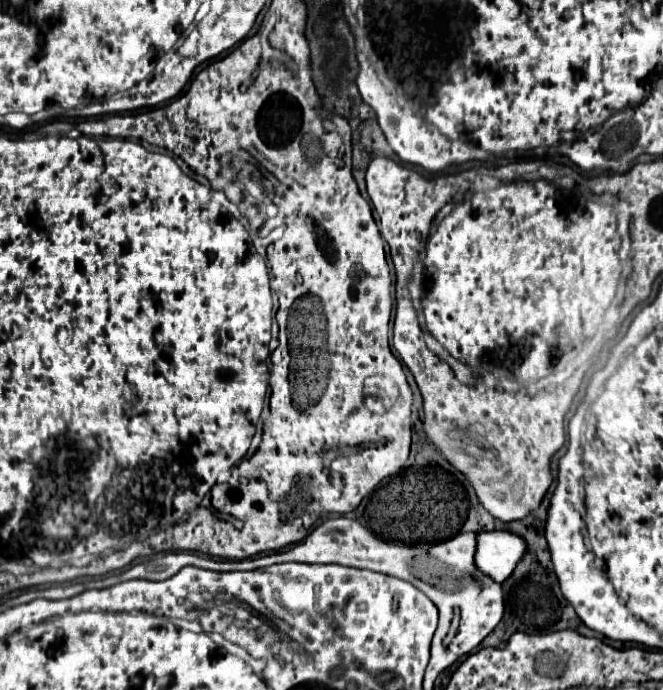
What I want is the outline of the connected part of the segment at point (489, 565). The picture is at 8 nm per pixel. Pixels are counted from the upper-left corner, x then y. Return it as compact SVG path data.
M481 531L477 533L475 549L475 569L489 575L493 581L501 583L515 569L515 561L523 557L525 543L509 531Z

